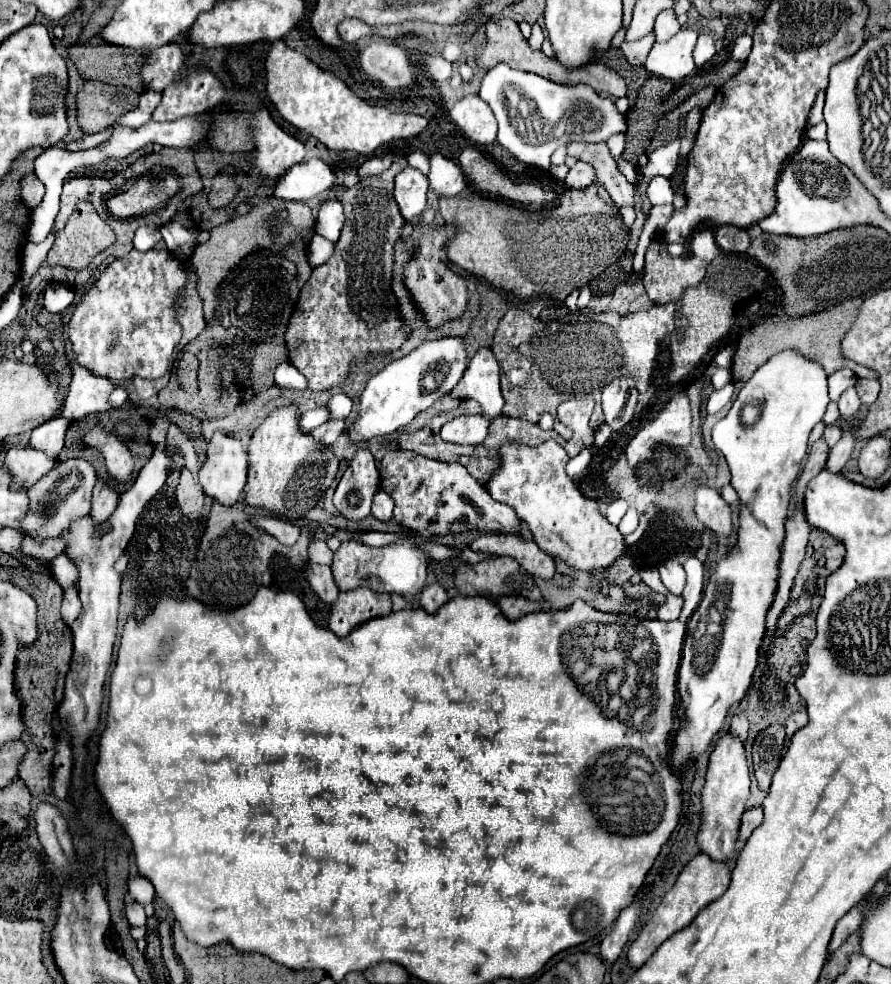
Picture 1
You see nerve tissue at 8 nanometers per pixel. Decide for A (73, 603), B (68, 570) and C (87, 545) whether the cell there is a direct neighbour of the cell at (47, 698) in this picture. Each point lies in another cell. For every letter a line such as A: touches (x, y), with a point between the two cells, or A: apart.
A: touches (60, 610)
B: touches (55, 579)
C: touches (68, 668)

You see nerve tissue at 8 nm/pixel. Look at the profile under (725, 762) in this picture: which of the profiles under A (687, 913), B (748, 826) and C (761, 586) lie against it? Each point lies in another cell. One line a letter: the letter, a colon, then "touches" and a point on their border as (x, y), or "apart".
A: touches (712, 858)
B: touches (740, 822)
C: touches (713, 743)

